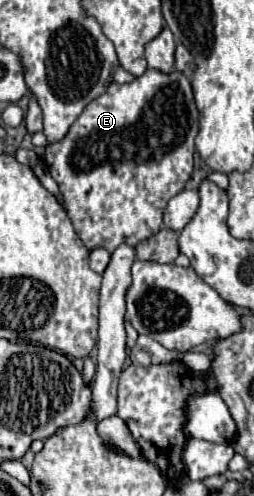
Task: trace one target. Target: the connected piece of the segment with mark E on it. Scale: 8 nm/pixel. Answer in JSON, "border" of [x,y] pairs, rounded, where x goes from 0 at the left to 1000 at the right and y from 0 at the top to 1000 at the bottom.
{"border":[[[583,139],[520,167],[433,167],[409,192],[339,212],[244,284],[181,292],[173,329],[244,385],[291,466],[354,506],[402,498],[441,510],[480,490],[543,494],[630,466],[654,409],[724,381],[756,353],[772,272],[780,220],[764,216],[748,163],[709,143],[646,151]]]}

